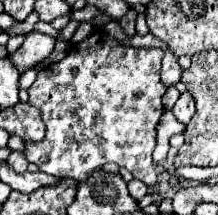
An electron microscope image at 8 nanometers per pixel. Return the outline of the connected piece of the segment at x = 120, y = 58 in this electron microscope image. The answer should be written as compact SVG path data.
M95 30L87 40L73 44L61 62L39 70L35 82L27 90L29 104L37 106L43 114L47 134L37 144L25 144L25 158L49 176L73 178L77 182L87 180L91 170L101 168L107 162L115 162L119 168L127 168L149 188L155 186L157 172L151 164L151 152L155 148L155 128L163 114L161 98L167 90L159 78L161 58L163 50L159 48L125 46L103 30Z

